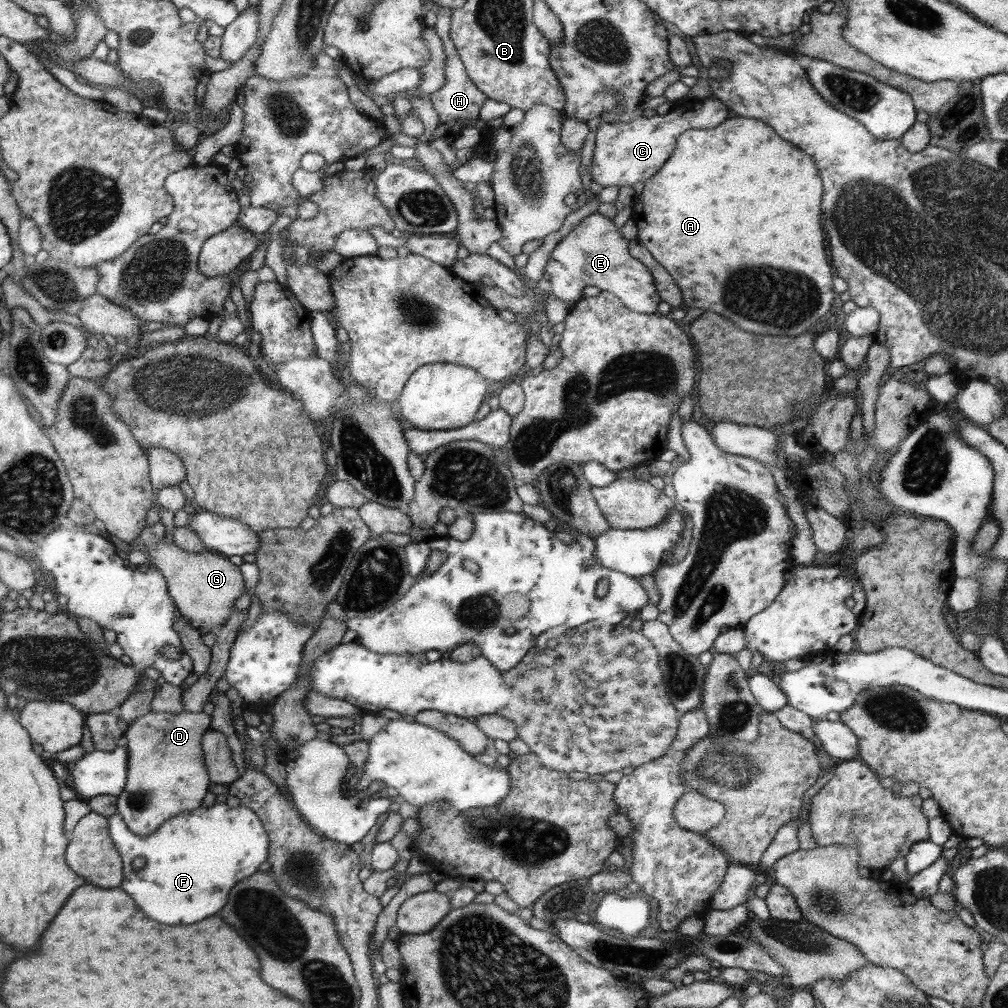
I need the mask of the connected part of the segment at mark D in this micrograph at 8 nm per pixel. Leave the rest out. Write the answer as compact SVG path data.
M150 711L127 726L123 744L128 750L128 778L124 789L117 797L116 807L117 814L120 814L133 834L149 836L170 818L201 806L212 784L204 763L204 751L201 745L203 734L210 728L211 722L212 714L204 711L196 713L182 711L178 714Z

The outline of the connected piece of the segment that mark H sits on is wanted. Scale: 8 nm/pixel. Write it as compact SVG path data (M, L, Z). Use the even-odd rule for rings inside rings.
M440 7L437 13L437 21L434 28L436 33L440 35L440 40L443 42L444 54L444 74L446 74L446 81L436 92L430 96L433 107L438 113L437 129L432 133L432 138L440 138L446 140L446 144L452 148L454 141L462 134L465 129L464 125L471 121L478 121L480 119L480 106L489 98L486 94L480 92L476 85L470 80L463 62L460 60L458 51L449 37L449 30L451 28L451 14L453 10L450 7Z

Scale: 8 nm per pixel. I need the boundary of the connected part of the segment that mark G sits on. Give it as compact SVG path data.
M139 536L134 537L129 546L131 550L138 548L148 554L152 565L166 578L168 594L178 611L202 635L220 630L222 623L226 623L226 619L235 609L236 599L244 594L244 578L240 567L232 564L228 557L220 553L207 549L192 553L178 547L174 541L169 542L165 536L152 546L144 545Z

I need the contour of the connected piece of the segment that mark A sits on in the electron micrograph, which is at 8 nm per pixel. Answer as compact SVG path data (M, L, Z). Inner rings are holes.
M737 116L728 118L720 126L710 129L688 129L678 138L670 158L646 182L639 195L632 203L632 219L638 231L640 244L672 275L680 290L682 290L683 307L703 308L719 314L723 318L737 324L746 332L771 336L799 336L806 333L810 327L820 329L827 321L822 314L832 314L832 300L836 298L832 290L832 266L826 256L824 232L820 226L820 200L822 200L822 180L814 166L814 162L802 150L796 150L791 142L782 140L771 126L754 118Z

